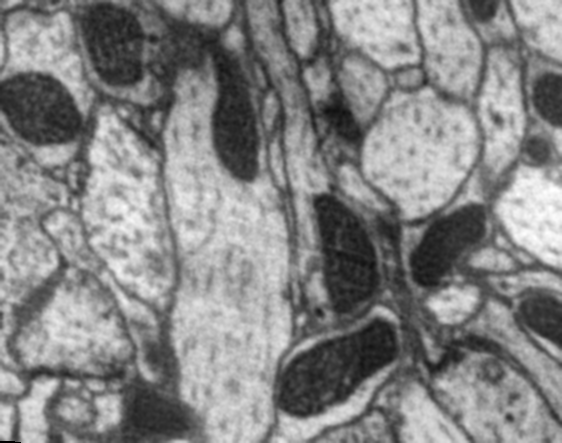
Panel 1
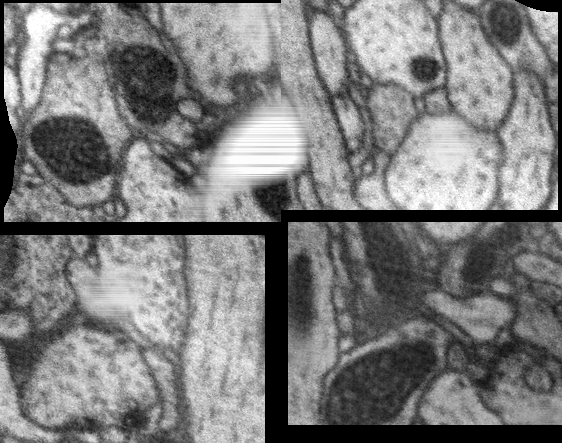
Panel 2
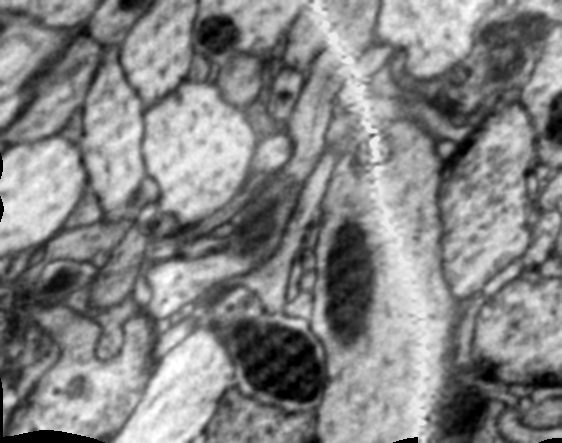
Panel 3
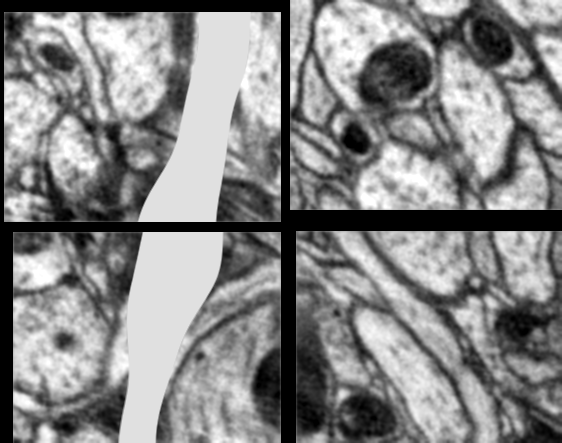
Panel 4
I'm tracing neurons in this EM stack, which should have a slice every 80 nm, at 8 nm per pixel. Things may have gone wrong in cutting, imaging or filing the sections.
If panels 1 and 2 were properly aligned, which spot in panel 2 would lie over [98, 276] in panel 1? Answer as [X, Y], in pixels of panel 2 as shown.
[118, 327]

